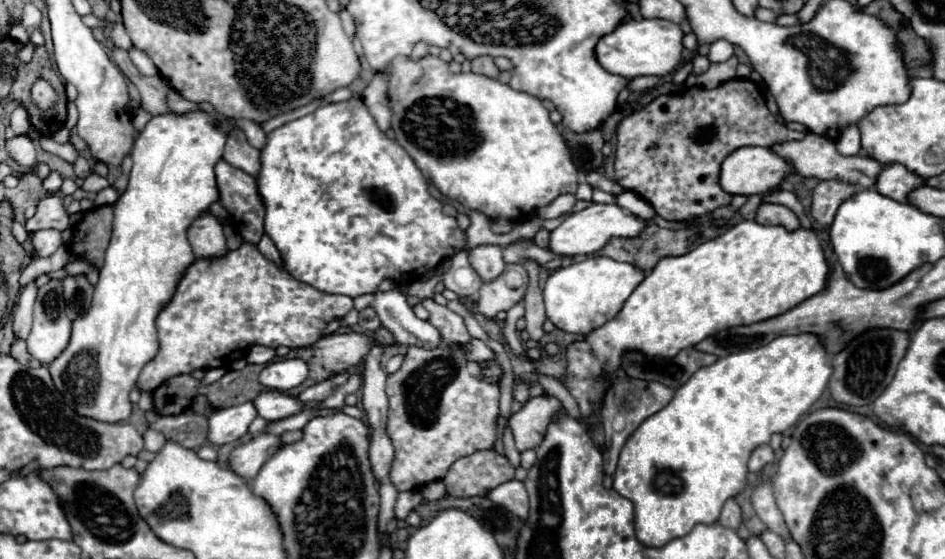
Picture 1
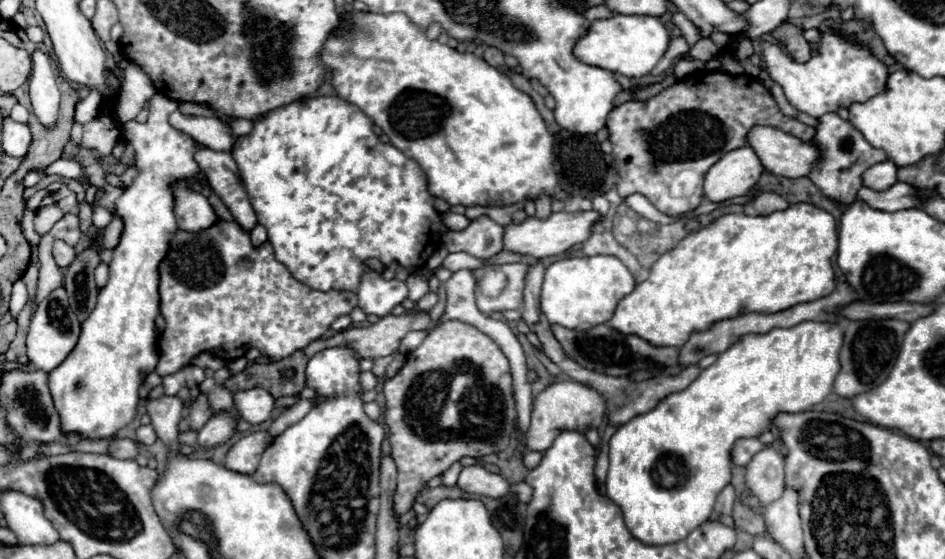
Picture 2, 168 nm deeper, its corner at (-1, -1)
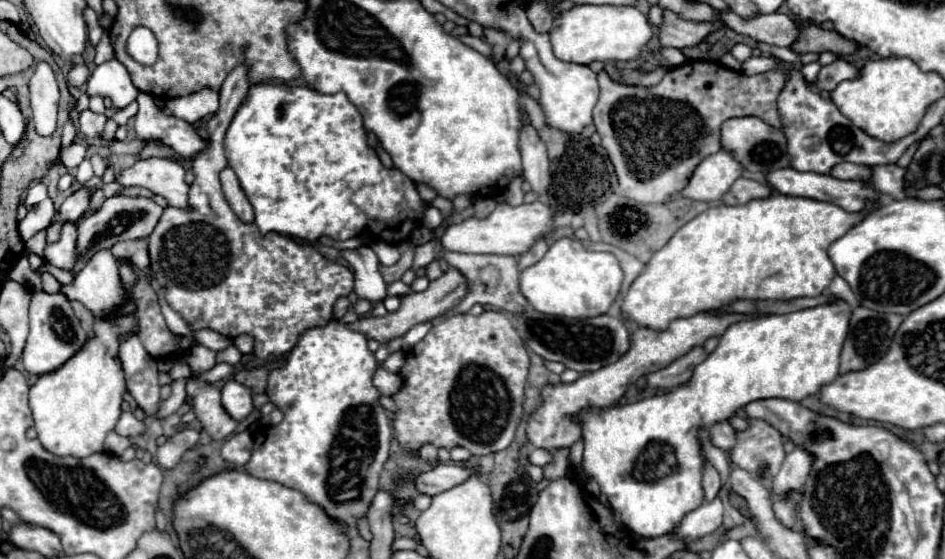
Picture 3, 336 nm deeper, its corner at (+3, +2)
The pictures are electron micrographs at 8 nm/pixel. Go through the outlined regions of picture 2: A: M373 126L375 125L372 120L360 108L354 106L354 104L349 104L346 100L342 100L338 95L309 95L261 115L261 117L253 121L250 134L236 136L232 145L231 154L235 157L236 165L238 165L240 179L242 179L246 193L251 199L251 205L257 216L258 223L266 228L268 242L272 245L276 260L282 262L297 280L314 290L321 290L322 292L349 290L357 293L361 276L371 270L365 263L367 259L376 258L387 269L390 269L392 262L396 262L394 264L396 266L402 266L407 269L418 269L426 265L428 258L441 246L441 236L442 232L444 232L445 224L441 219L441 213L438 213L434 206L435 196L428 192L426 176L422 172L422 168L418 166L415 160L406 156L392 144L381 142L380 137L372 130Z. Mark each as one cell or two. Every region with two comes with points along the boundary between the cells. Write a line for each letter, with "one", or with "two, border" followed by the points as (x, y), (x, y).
A: one

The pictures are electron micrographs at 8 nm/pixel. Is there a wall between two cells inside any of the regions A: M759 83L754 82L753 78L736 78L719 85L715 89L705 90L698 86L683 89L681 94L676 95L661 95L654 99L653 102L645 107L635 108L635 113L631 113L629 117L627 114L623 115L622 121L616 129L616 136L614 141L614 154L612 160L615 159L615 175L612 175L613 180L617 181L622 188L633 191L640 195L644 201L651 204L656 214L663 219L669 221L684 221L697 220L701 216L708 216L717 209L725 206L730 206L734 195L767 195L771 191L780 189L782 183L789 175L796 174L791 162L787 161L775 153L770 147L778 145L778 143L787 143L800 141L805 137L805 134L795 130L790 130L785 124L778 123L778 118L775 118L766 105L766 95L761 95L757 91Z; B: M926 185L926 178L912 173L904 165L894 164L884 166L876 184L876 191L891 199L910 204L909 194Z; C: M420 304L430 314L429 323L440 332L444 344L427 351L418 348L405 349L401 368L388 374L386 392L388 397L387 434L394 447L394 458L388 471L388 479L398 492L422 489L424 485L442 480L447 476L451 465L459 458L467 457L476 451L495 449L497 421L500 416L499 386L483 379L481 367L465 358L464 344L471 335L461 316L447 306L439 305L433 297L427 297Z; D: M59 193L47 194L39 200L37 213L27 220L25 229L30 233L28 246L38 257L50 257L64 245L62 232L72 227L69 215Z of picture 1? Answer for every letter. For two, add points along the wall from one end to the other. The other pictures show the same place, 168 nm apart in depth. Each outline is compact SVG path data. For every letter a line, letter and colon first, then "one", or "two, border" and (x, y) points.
A: two, border (769, 148), (758, 145), (740, 146), (722, 162), (718, 183), (723, 189), (733, 195)
B: one
C: one
D: two, border (61, 232), (55, 228), (46, 228), (35, 230), (30, 234)

